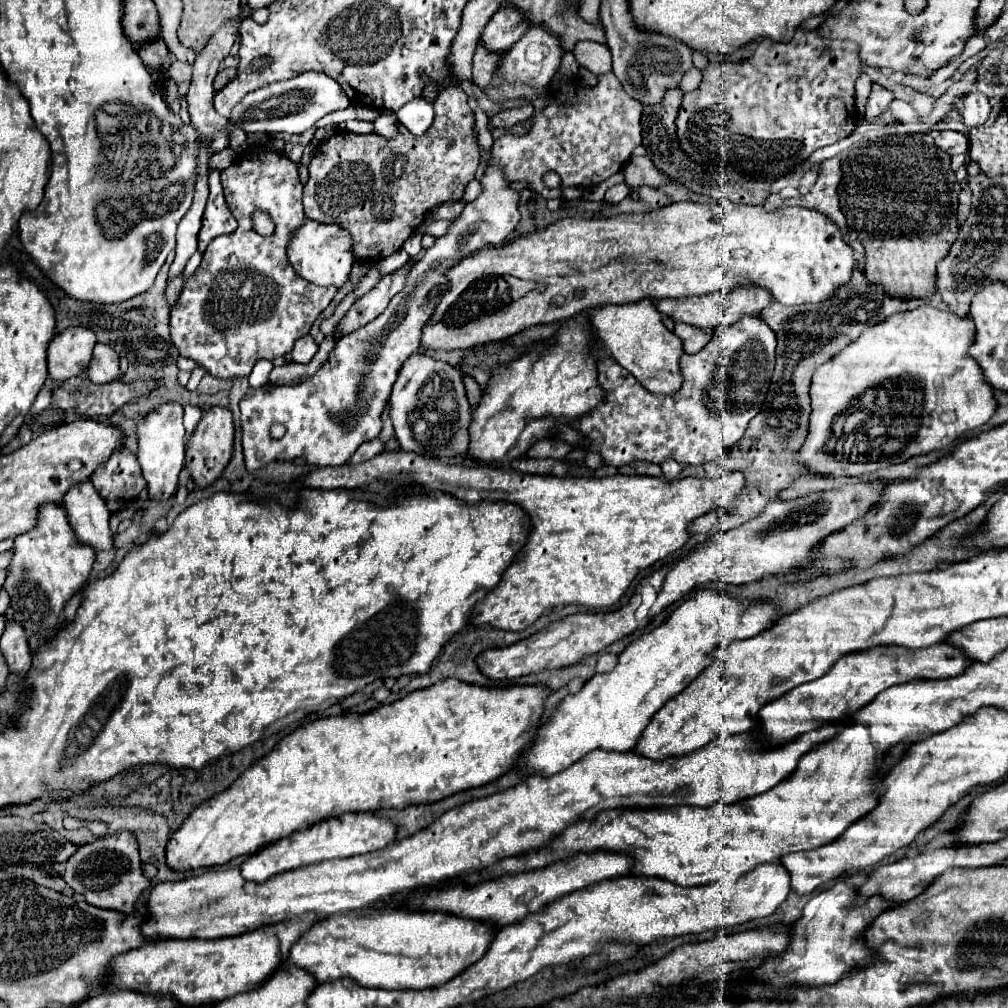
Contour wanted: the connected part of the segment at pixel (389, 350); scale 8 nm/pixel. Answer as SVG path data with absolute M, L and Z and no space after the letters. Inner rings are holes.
M491 159L487 161L485 175L481 177L481 193L475 201L467 203L457 219L451 221L447 233L443 237L437 237L435 245L423 253L423 257L411 267L407 273L405 287L391 299L387 309L371 321L371 325L365 325L363 329L357 329L355 333L349 333L347 337L341 337L327 357L327 361L317 369L315 375L311 375L307 381L297 385L269 385L265 391L263 387L249 389L241 399L241 433L243 433L243 457L247 471L255 471L271 461L293 461L295 457L301 457L317 467L327 465L345 465L357 451L357 447L365 441L371 441L379 437L383 423L381 413L385 411L393 383L397 381L399 367L403 361L419 351L419 339L423 333L423 327L431 319L431 313L435 313L439 301L431 301L429 295L439 289L445 291L449 285L449 279L445 277L445 271L449 271L455 263L463 261L465 257L471 257L483 247L497 247L507 241L507 237L515 231L517 223L521 219L519 213L519 193L511 189L511 181L503 173L503 169L495 167ZM273 423L283 423L287 427L287 433L281 439L271 439L269 427Z

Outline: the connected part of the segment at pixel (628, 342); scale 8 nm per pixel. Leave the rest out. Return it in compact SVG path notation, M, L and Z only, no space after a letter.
M651 299L625 305L593 307L589 309L589 321L611 357L635 379L639 379L643 387L653 393L675 393L679 389L679 357L683 355L683 345L679 337L675 337L675 333L663 325L661 313L655 309Z

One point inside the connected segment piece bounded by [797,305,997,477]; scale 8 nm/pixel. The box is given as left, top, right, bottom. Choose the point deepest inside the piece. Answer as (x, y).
(925, 390)

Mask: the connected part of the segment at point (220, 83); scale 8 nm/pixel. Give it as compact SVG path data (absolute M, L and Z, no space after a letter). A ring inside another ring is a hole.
M225 67L225 69L221 69L219 73L217 73L217 77L215 77L215 83L213 83L213 87L219 91L219 89L223 89L229 81L233 81L235 79L235 75L237 75L237 69L233 69L233 67Z

